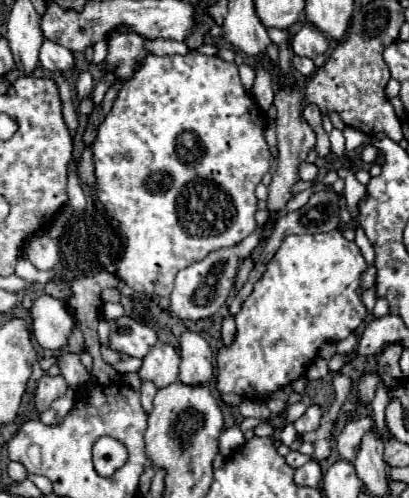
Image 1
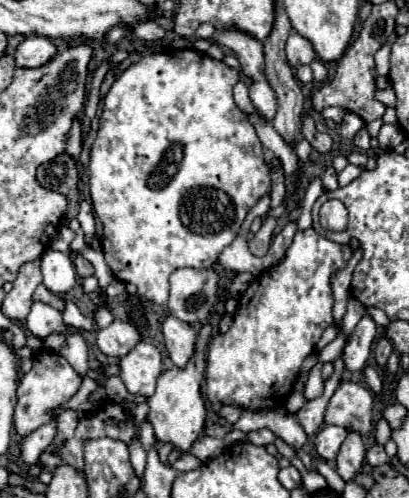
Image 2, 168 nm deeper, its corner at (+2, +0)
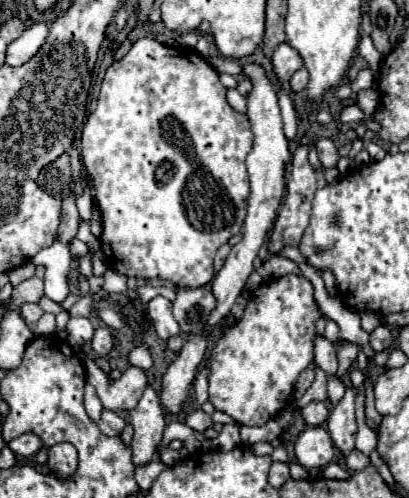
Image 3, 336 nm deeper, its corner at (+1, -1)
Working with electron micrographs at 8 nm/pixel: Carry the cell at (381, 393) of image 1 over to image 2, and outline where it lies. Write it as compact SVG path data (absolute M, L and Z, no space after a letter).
M375 445L375 447L369 447L369 449L367 449L365 461L367 461L369 465L383 465L383 463L389 463L389 457L387 457L383 445Z

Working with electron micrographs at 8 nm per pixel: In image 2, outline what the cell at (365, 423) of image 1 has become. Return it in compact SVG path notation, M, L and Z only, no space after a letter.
M335 425L321 427L313 439L317 455L325 461L335 461L337 451L339 451L341 443L345 441L345 437L347 437L347 431L343 427L335 427Z

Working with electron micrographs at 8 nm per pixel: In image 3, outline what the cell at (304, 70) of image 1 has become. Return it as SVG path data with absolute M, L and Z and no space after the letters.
M300 68L300 70L290 78L290 86L292 86L294 92L300 92L300 90L304 90L304 88L308 86L308 80L310 80L308 70L306 70L306 68Z

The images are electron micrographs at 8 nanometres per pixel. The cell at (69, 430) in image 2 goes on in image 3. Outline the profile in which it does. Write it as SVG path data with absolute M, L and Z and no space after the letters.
M60 442L48 450L48 468L60 480L70 480L78 468L78 452L72 444Z

